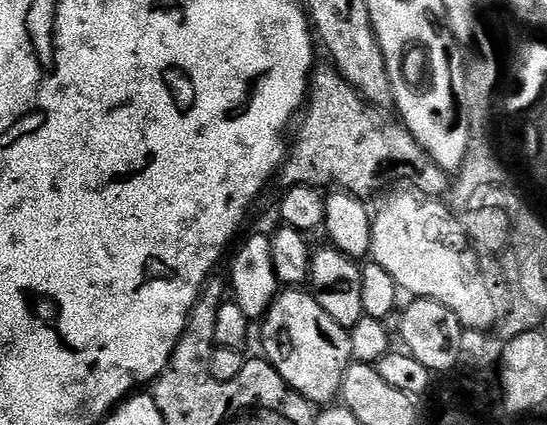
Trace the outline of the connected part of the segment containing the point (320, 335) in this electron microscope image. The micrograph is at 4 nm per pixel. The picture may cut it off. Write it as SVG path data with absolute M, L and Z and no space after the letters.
M287 288L276 297L263 324L263 350L267 353L266 361L300 396L312 404L331 404L340 397L347 370L353 365L351 335L344 326L337 324L337 320L333 320L333 316L329 316L329 312L325 312L325 308L321 308L314 293L306 294L305 291L303 288Z

